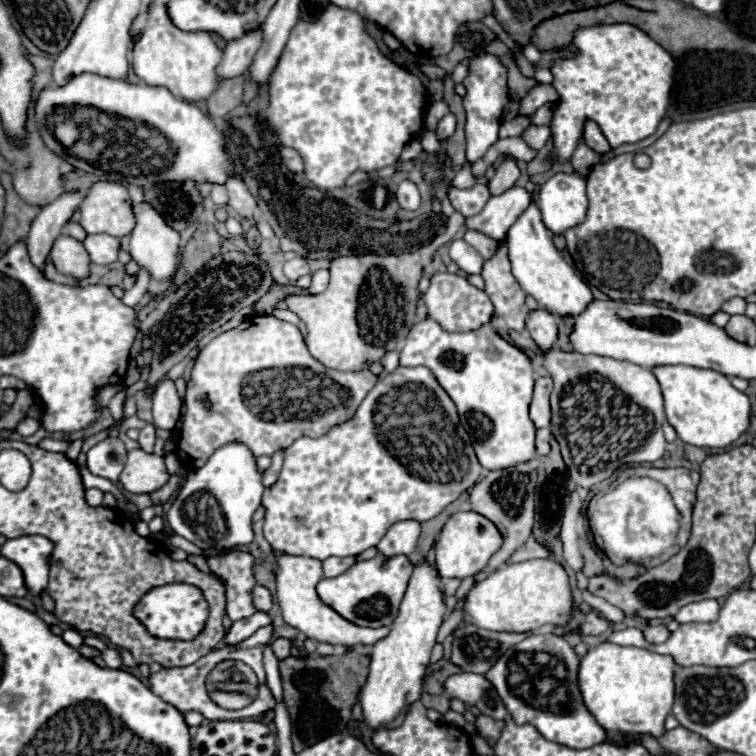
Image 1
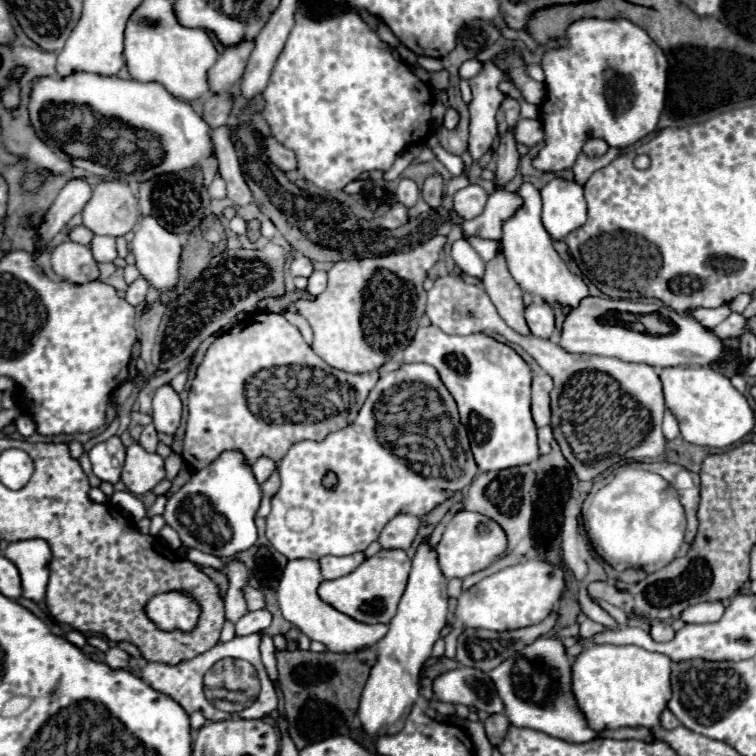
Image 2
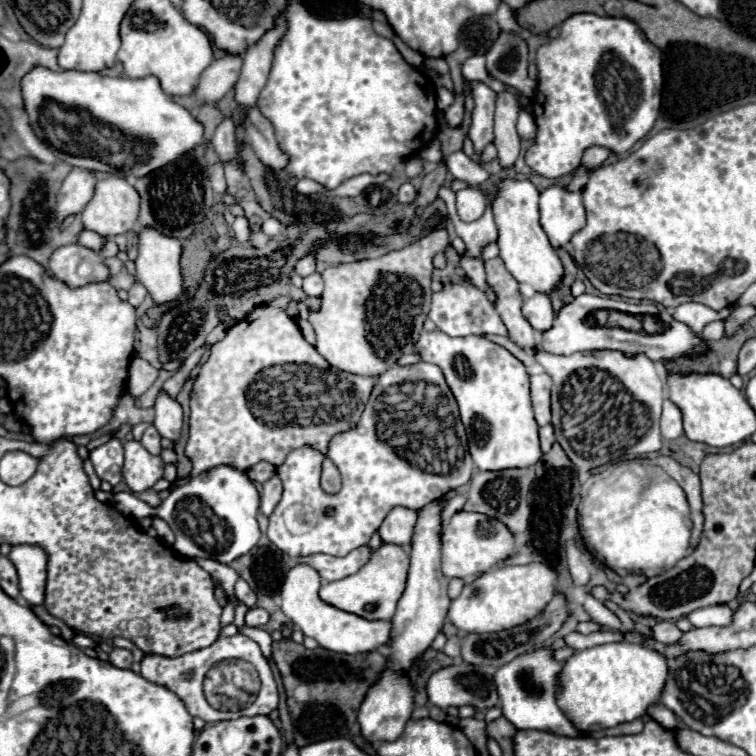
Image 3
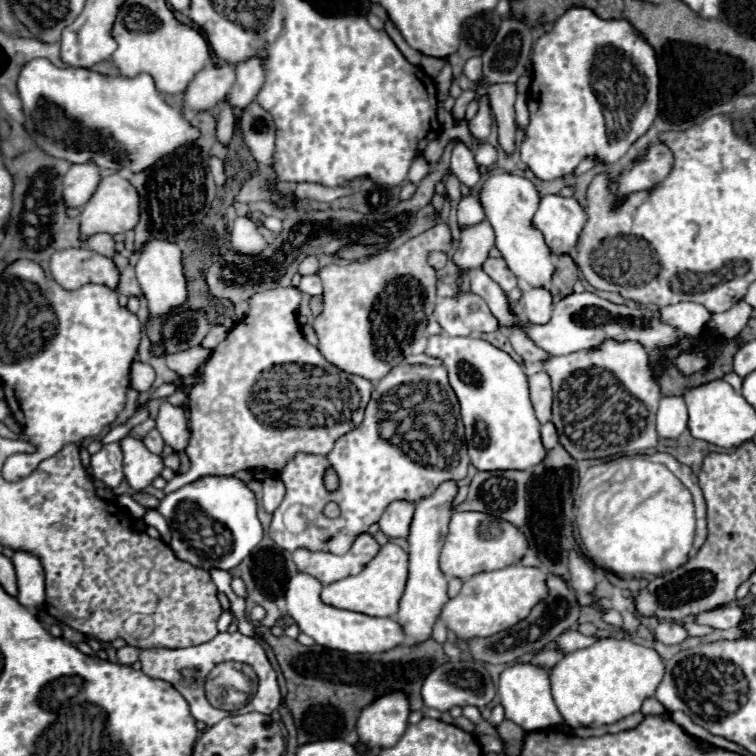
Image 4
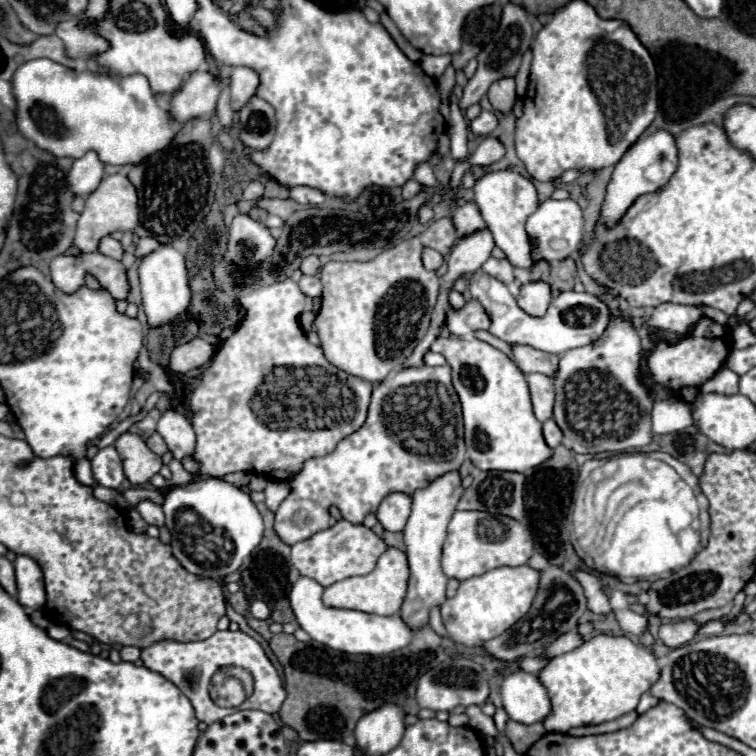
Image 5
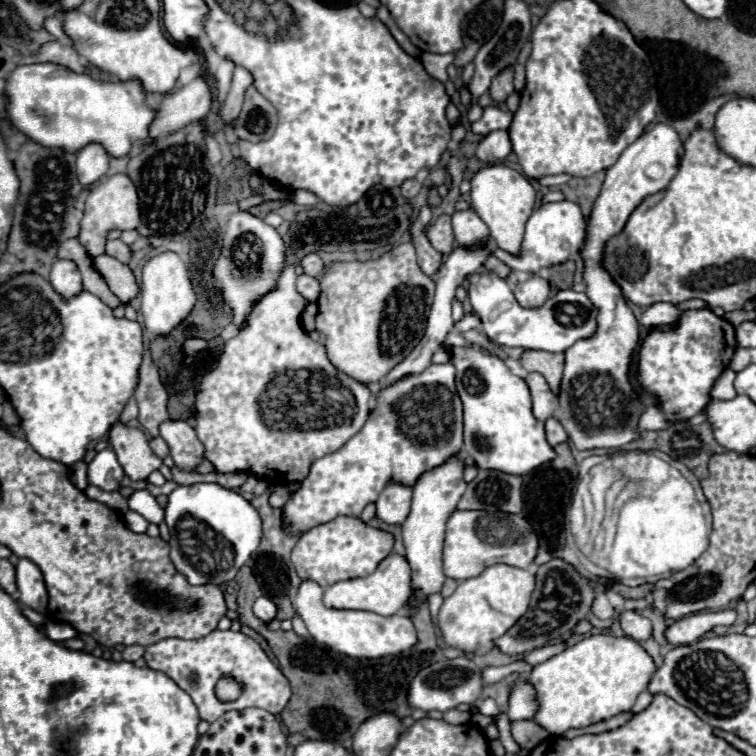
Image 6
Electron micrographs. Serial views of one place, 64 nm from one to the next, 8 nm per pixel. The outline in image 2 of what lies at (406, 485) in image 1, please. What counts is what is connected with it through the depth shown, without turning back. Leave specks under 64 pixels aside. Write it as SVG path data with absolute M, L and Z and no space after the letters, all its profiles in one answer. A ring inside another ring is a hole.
M404 364L398 370L380 374L378 384L350 426L332 432L322 442L304 440L294 444L280 462L278 472L282 486L272 498L272 512L266 518L266 536L288 560L318 560L328 554L348 556L366 550L368 544L378 540L384 524L398 512L424 518L454 492L464 490L476 476L478 466L470 452L466 428L460 424L456 402L436 368L430 364ZM328 470L338 476L336 490L322 486L322 478Z

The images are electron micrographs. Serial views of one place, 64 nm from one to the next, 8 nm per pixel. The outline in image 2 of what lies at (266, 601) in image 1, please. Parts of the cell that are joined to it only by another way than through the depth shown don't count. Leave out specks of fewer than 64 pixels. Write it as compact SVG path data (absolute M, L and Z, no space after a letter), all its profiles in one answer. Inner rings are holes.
M244 586L244 598L250 610L260 610L264 608L264 594L252 586Z

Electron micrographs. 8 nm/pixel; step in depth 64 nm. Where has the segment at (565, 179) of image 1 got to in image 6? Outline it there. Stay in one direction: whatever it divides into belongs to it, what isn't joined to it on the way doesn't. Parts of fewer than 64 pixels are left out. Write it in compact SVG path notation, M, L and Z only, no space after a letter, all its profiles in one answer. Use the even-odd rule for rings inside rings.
M568 200L550 202L550 204L544 204L538 210L534 210L532 216L528 218L524 240L522 240L520 252L516 256L512 256L510 252L504 252L500 248L494 250L494 256L500 258L504 264L508 264L508 268L512 268L512 270L536 274L540 268L566 262L572 254L576 254L580 250L584 236L586 236L586 220L580 212L580 206L574 202L568 202Z

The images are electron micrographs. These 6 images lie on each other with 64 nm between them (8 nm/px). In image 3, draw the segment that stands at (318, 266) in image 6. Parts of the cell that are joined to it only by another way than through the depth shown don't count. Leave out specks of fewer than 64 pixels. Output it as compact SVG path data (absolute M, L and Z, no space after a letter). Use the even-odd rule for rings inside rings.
M304 256L296 262L296 268L294 268L296 274L300 276L310 276L312 272L316 272L316 258L314 256Z

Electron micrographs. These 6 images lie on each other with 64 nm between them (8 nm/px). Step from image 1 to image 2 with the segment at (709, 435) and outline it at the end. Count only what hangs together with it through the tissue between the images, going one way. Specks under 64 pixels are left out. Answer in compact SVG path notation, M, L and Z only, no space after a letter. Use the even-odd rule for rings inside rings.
M676 366L660 372L664 384L666 406L680 422L680 432L686 442L698 446L726 448L740 442L754 428L754 412L748 400L730 384L730 380L710 366Z

